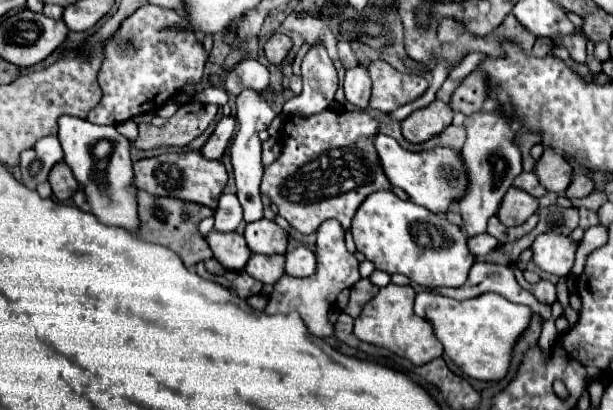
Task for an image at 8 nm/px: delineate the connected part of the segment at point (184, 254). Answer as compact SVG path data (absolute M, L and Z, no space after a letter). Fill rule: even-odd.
M138 190L136 200L138 200L138 218L140 218L140 226L138 226L136 236L140 240L152 242L152 244L162 244L162 246L174 250L182 258L184 266L190 268L190 270L194 270L194 266L200 260L212 258L212 250L208 248L206 240L198 232L200 220L204 220L204 218L208 218L208 216L214 214L212 208L204 208L200 204L188 204L188 202L182 202L182 200L176 200L176 198L152 196L152 194L144 192L144 190ZM184 210L190 214L188 220L182 218Z

